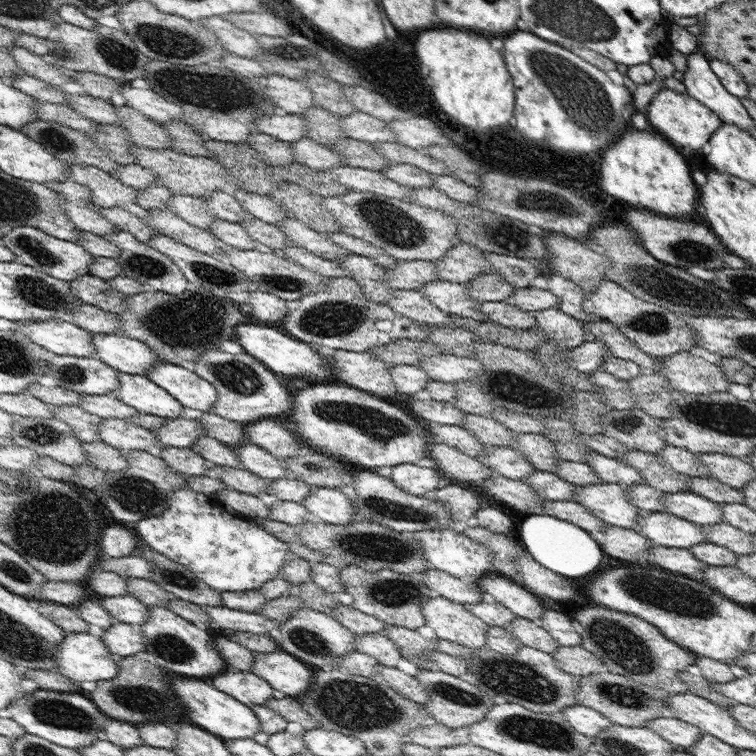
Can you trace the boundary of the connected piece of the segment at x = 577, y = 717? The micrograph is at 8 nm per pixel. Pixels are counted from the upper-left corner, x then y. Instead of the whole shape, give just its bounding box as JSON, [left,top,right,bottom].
[561,703,612,736]

